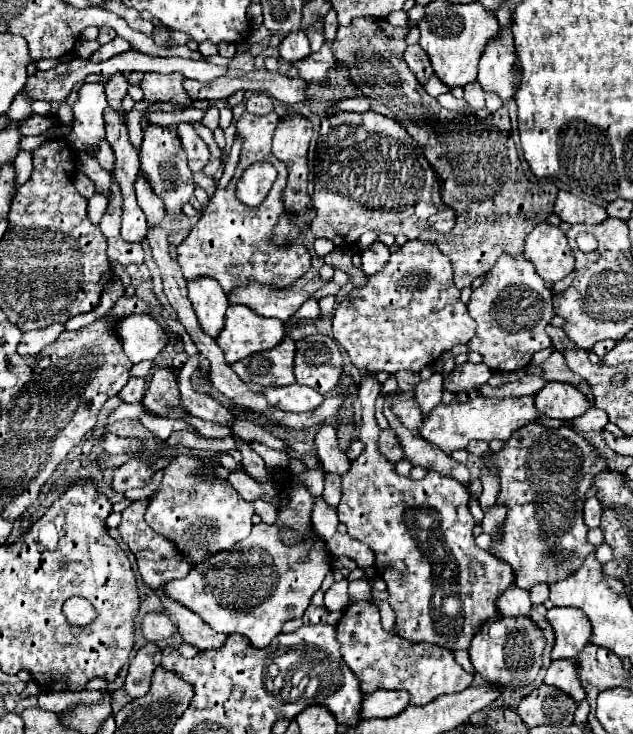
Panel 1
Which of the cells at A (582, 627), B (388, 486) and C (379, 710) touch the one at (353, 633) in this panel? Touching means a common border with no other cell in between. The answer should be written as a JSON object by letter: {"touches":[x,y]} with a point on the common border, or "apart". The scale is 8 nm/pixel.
{"A":"apart","B":{"touches":[423,642]},"C":{"touches":[393,690]}}

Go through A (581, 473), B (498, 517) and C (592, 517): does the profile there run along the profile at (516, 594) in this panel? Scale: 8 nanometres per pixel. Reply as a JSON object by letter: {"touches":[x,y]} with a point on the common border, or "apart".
{"A":{"touches":[520,587]},"B":"apart","C":"apart"}

